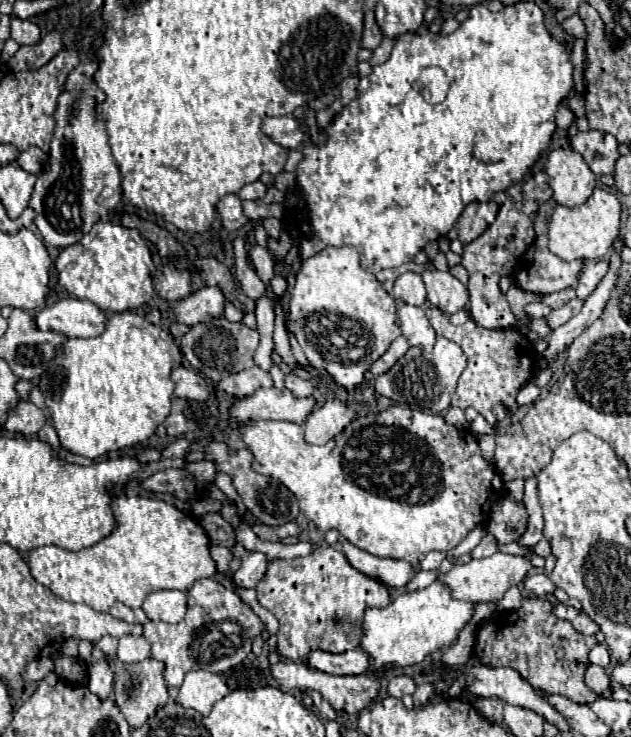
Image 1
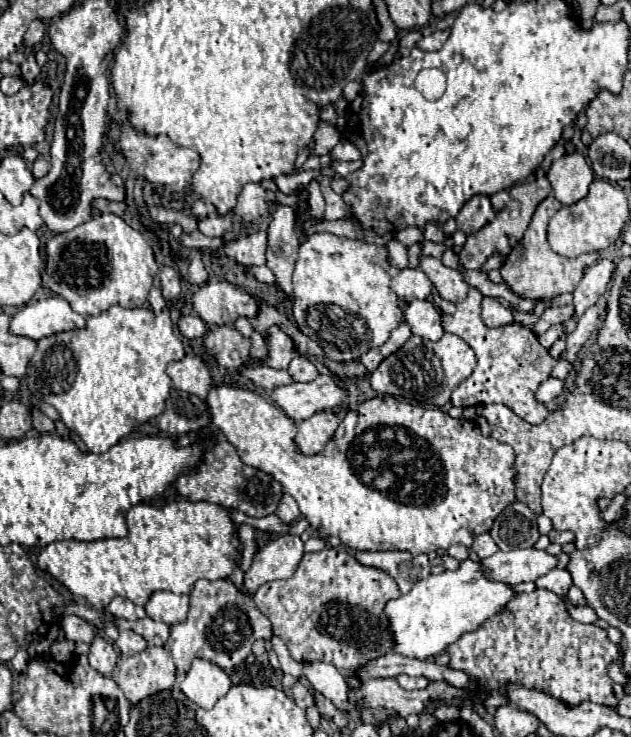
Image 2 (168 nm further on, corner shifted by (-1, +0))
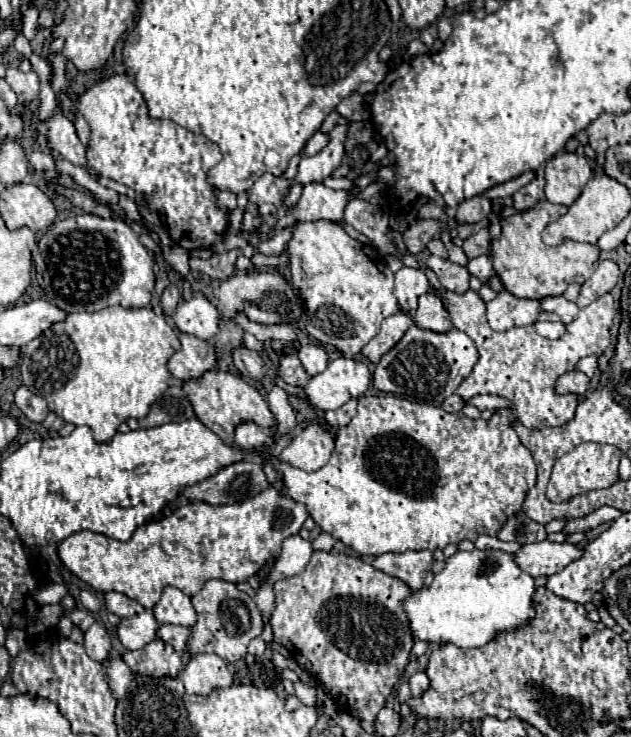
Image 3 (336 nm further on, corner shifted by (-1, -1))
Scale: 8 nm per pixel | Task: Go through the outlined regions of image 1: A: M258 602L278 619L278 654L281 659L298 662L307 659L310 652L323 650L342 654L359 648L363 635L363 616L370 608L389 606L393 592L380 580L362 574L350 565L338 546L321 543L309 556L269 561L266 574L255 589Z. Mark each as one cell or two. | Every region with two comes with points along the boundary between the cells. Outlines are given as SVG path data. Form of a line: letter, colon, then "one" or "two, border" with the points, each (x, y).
A: one

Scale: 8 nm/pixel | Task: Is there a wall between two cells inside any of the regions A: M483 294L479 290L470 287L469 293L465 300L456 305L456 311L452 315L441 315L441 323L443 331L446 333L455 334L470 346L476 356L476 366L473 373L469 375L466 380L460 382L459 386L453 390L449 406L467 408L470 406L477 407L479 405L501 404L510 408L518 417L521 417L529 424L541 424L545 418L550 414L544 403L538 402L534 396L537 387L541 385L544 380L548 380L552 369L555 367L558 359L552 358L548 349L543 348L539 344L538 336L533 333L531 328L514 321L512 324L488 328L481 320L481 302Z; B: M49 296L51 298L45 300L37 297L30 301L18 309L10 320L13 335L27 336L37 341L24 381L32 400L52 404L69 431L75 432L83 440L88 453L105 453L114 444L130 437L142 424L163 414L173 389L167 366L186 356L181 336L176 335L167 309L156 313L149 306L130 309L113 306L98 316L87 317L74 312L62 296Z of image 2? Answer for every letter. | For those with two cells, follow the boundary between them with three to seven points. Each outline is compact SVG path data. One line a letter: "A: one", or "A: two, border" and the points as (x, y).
A: one
B: two, border (87, 317), (85, 325), (81, 328), (53, 333), (37, 341)

